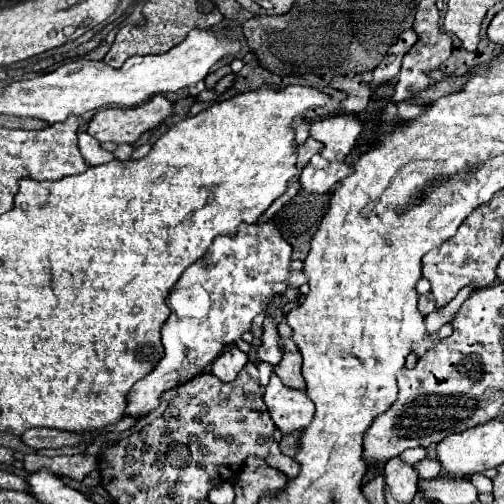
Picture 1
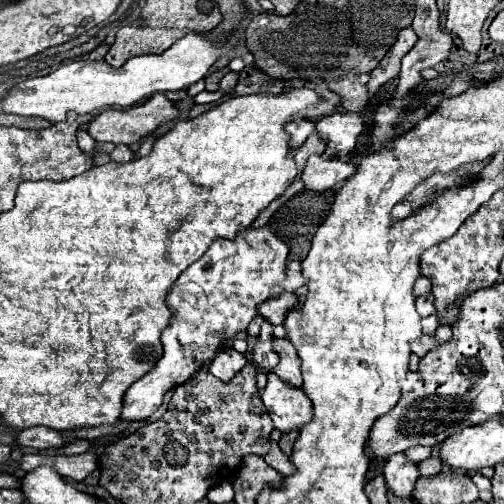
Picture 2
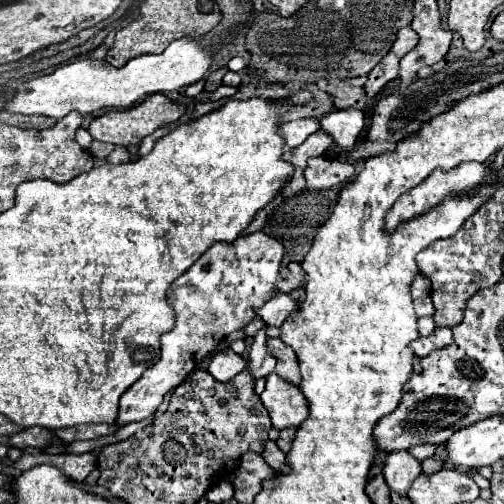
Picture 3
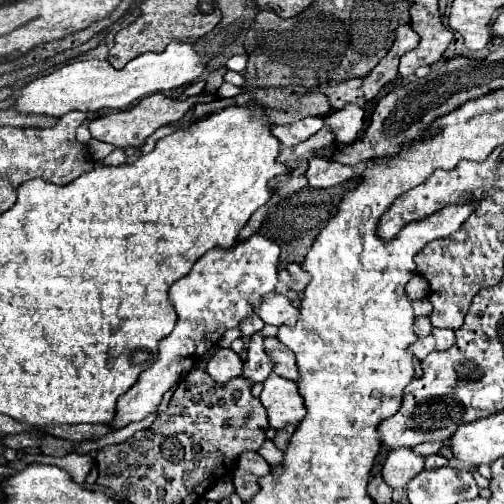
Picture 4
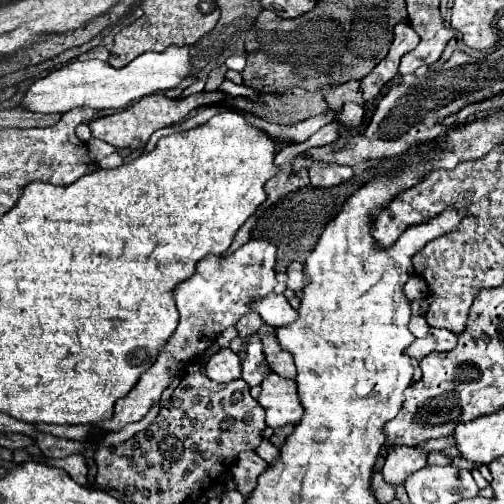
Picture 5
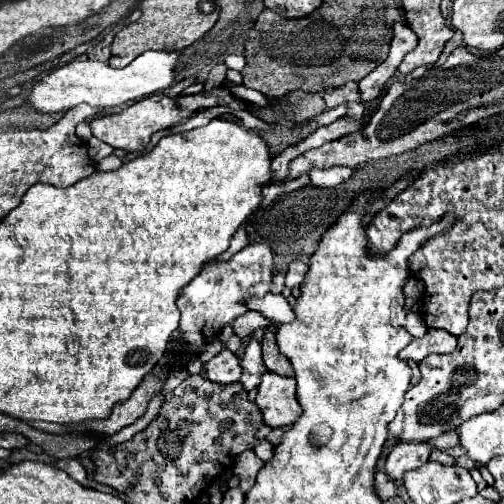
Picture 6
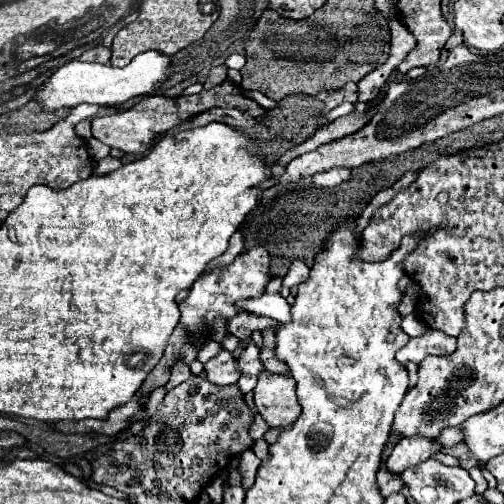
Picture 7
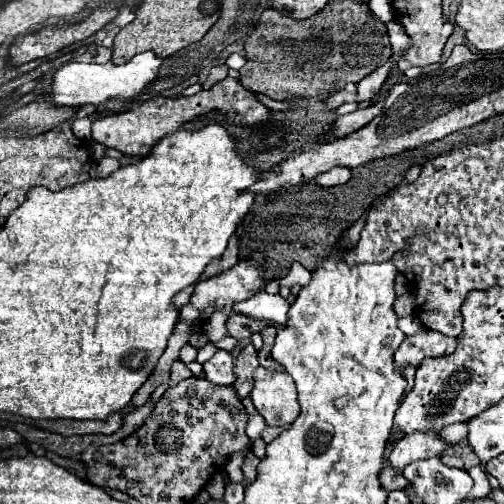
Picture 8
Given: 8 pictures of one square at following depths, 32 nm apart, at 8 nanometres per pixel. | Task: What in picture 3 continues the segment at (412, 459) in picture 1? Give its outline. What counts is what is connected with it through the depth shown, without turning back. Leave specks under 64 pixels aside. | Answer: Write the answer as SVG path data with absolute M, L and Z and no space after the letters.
M420 444L420 446L416 446L416 448L408 448L408 452L410 452L412 456L416 456L416 460L426 460L426 458L430 458L430 456L434 454L434 450L436 450L436 446L430 446L430 444Z

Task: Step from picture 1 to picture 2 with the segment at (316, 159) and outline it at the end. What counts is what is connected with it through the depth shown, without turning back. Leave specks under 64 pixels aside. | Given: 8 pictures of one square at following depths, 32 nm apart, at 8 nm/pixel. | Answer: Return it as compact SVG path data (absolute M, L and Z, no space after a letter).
M310 156L304 172L302 182L306 190L312 192L326 192L352 176L356 172L356 166L342 160L324 160L322 156Z

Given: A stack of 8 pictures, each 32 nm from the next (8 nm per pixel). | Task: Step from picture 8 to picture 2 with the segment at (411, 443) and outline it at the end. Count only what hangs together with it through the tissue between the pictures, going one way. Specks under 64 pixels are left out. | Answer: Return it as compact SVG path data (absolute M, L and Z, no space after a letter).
M394 454L386 460L384 466L384 478L388 488L396 494L400 500L412 500L412 488L418 480L418 468L414 462L406 460L404 454Z

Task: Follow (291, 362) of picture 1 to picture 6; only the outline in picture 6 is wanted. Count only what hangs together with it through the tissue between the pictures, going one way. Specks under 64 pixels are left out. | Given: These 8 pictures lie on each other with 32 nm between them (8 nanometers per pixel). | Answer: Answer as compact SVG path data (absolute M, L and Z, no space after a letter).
M266 332L262 338L262 356L264 364L270 372L276 372L280 376L292 376L292 364L288 364L286 356L280 356L276 348L276 336L274 332Z

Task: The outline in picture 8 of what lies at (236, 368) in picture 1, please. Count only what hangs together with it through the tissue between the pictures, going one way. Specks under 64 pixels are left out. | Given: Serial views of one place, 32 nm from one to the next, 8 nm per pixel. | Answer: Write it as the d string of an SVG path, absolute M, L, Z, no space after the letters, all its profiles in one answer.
M218 350L208 362L204 362L204 378L216 386L230 386L236 380L232 372L232 354L226 350Z

